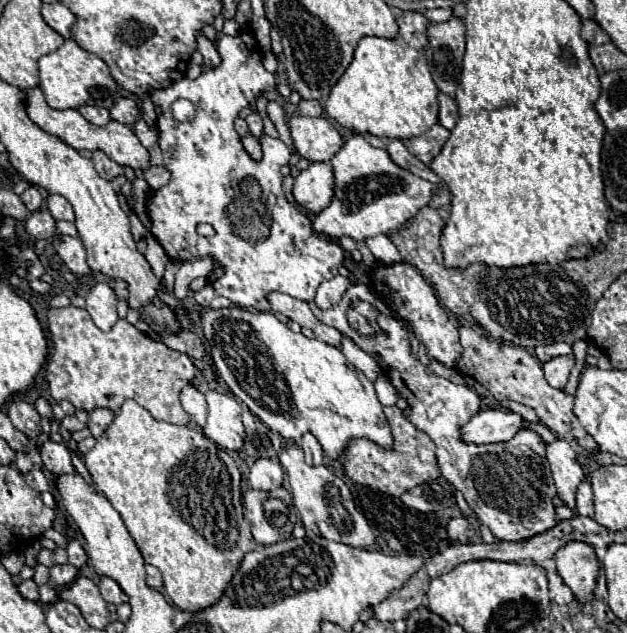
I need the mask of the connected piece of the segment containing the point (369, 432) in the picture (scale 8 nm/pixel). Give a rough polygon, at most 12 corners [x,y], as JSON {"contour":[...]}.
{"contour":[[203,312],[217,372],[287,440],[393,444],[373,382],[271,312]]}

